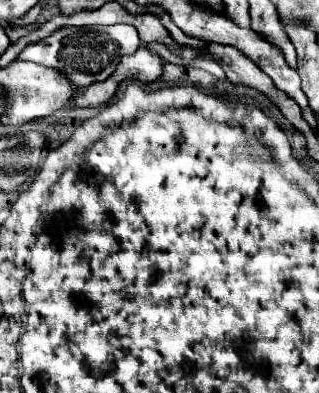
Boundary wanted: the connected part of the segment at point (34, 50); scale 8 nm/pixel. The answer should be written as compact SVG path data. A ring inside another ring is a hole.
M109 25L109 27L63 27L49 35L47 39L27 47L19 61L35 61L45 67L59 67L67 73L71 83L75 83L79 89L105 81L113 71L117 69L121 57L131 55L141 45L139 33L133 25Z

